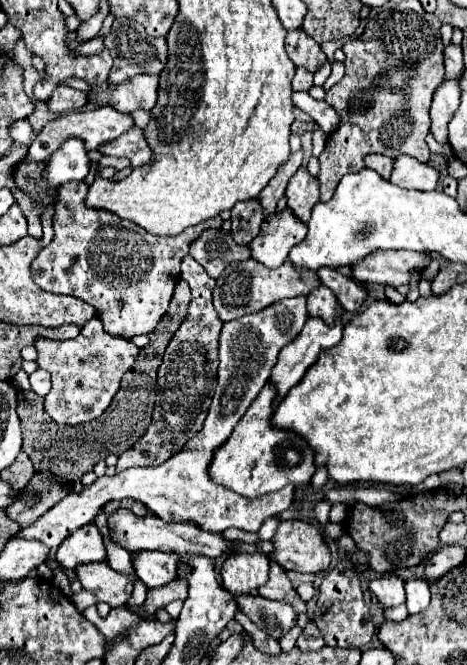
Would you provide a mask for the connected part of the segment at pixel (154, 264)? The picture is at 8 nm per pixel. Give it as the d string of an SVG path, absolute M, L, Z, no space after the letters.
M84 180L60 186L54 238L32 262L34 282L42 290L72 294L94 306L104 330L114 336L130 340L136 334L150 334L168 310L174 286L180 280L180 262L188 254L188 246L202 230L220 228L222 218L208 218L178 236L158 236L120 220L108 210L88 208L86 190L88 184Z

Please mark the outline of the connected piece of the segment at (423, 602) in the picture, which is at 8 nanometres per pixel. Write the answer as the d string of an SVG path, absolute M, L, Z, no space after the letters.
M410 580L406 582L406 606L410 614L418 614L430 604L430 590L426 580Z

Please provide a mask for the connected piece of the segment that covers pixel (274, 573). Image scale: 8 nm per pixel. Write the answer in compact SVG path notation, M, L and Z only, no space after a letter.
M272 560L272 564L270 564L270 580L262 588L258 588L258 594L264 596L264 598L268 598L268 600L290 602L290 606L294 606L294 612L298 616L300 614L308 614L306 602L292 588L292 582L288 580L286 570L276 560Z

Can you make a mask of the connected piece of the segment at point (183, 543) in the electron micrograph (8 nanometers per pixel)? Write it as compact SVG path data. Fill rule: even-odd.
M116 510L112 516L108 516L108 534L110 540L130 552L138 550L162 550L162 552L176 552L178 556L182 554L204 554L210 558L218 558L230 550L230 542L224 540L220 534L214 532L204 532L192 524L168 524L156 516L136 516L130 510Z

